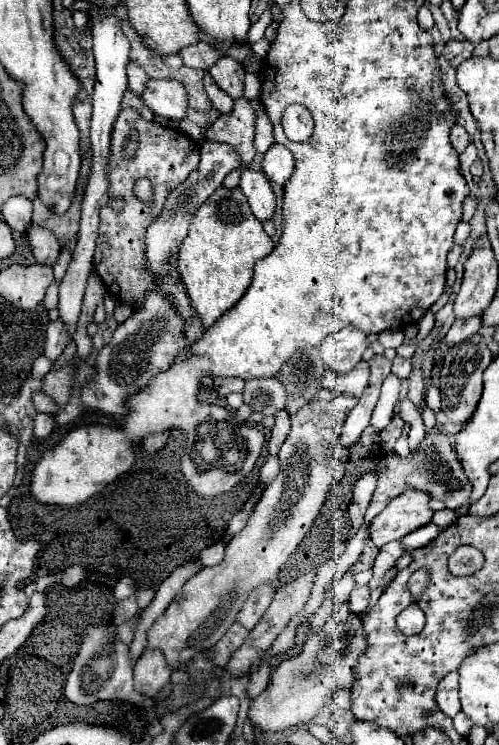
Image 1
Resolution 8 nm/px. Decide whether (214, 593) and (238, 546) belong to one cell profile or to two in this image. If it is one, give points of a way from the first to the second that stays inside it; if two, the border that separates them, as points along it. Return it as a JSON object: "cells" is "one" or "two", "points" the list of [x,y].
{"cells":"one","points":[[230,572]]}

